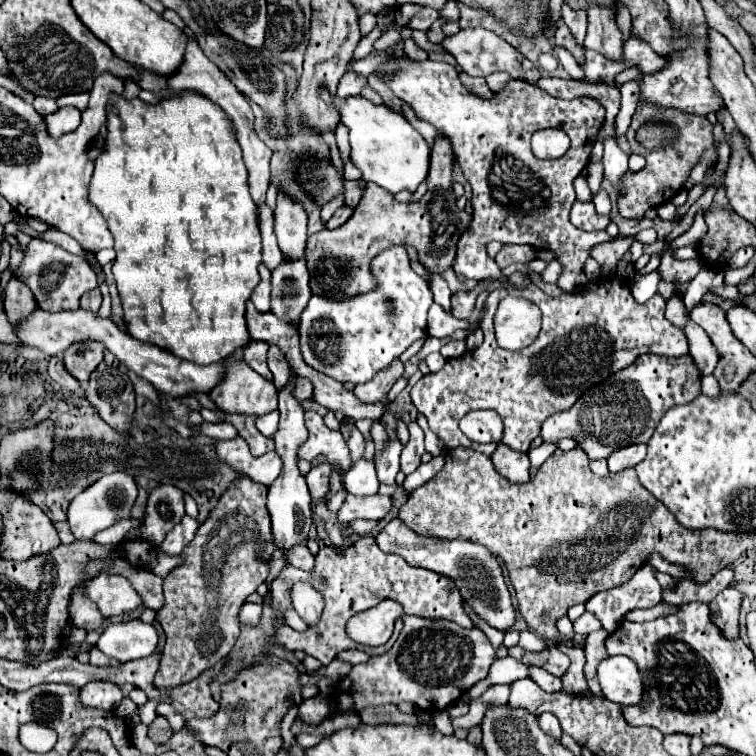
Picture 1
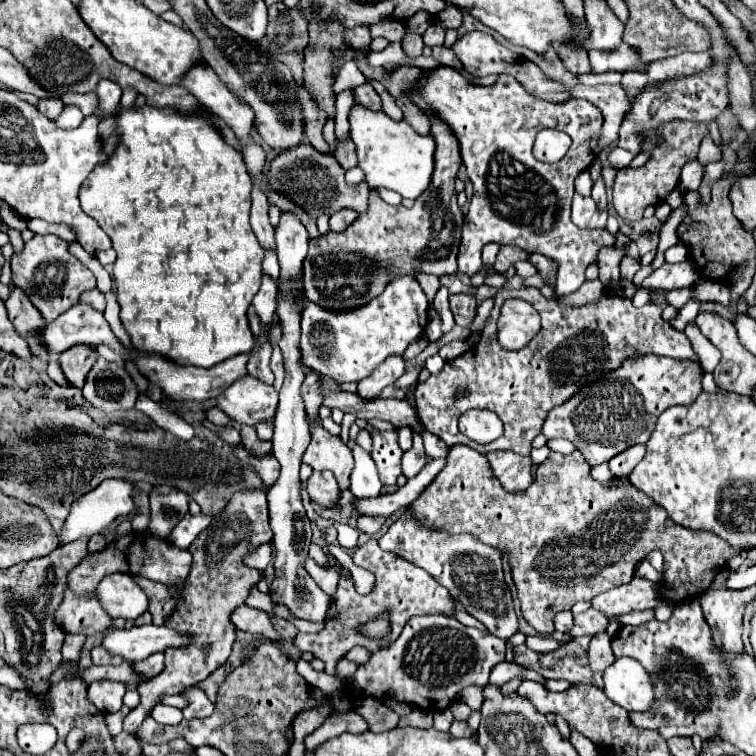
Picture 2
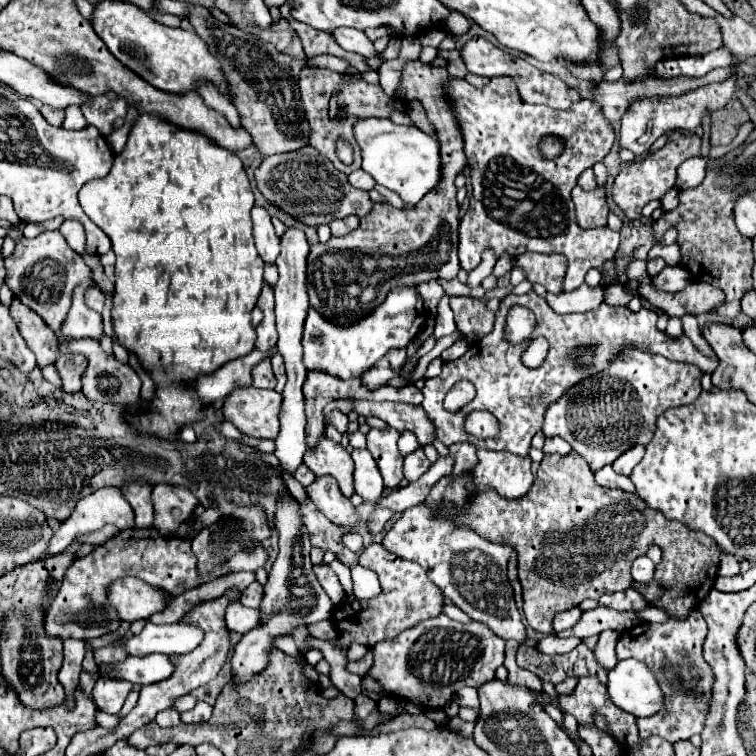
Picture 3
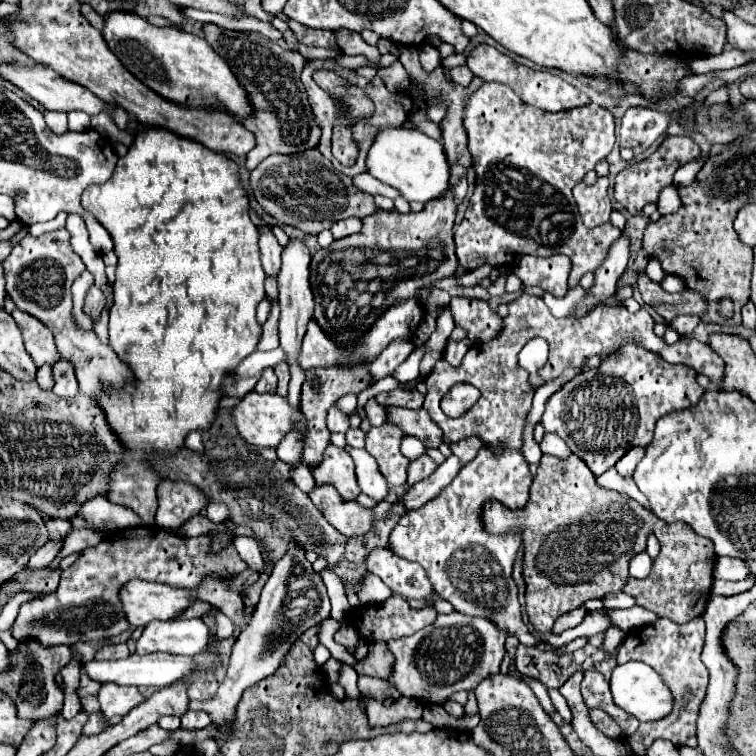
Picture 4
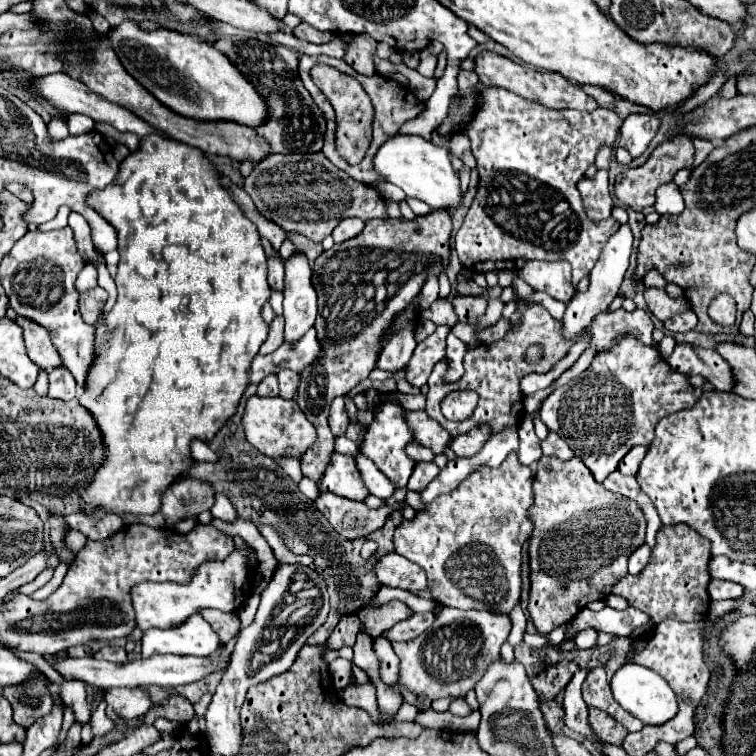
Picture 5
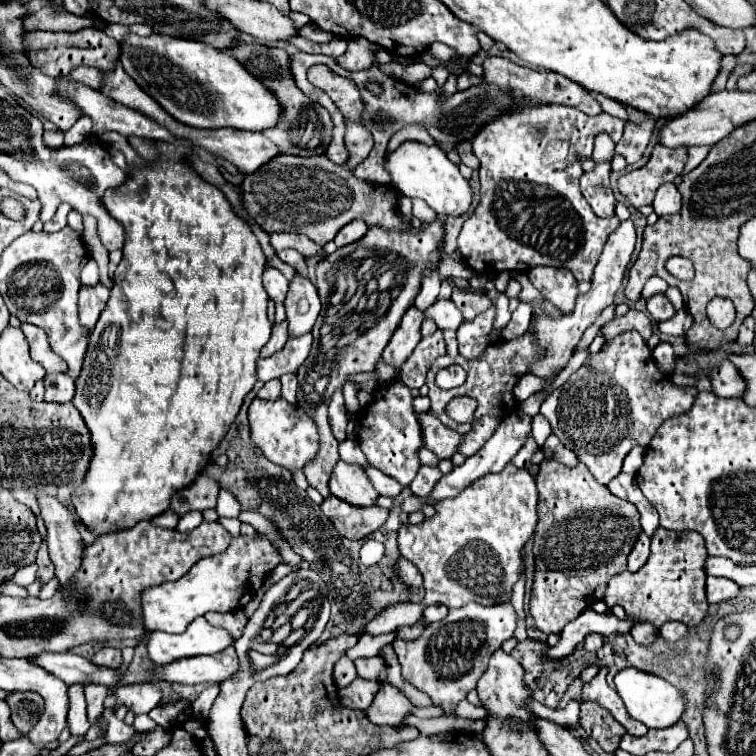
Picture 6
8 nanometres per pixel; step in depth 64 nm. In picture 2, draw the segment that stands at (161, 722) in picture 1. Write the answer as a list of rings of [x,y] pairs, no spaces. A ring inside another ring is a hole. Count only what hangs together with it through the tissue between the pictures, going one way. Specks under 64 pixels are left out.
[[[152,718],[144,720],[144,724],[142,724],[142,740],[150,742],[150,744],[166,744],[178,736],[182,736],[180,726],[162,726]]]

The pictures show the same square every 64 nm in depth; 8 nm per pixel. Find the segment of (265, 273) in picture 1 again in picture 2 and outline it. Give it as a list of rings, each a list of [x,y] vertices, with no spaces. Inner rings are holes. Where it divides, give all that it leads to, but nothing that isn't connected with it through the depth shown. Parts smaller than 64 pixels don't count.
[[[268,274],[262,276],[262,286],[260,286],[258,294],[254,296],[252,304],[262,322],[276,320],[276,282],[272,280],[272,276],[268,276]]]

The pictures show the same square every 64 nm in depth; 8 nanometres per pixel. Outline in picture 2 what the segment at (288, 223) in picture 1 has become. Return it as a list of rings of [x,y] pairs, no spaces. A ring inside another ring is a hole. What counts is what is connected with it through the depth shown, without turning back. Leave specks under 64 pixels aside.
[[[280,212],[280,222],[276,226],[276,250],[282,278],[294,278],[302,274],[308,240],[308,232],[300,218],[294,212]]]

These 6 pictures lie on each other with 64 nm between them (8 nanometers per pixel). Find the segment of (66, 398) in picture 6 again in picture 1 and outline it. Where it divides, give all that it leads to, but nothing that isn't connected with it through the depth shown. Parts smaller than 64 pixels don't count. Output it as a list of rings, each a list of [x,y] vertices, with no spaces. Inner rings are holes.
[[[98,340],[74,342],[72,348],[64,352],[64,366],[66,370],[80,382],[86,384],[94,368],[104,360],[104,344]]]

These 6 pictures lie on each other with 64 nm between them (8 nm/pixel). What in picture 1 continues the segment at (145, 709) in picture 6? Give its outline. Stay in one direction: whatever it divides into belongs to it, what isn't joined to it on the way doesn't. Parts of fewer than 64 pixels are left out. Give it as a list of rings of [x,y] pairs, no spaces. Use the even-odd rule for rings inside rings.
[[[90,682],[80,688],[80,704],[86,708],[102,708],[116,710],[122,700],[122,692],[112,682]]]

